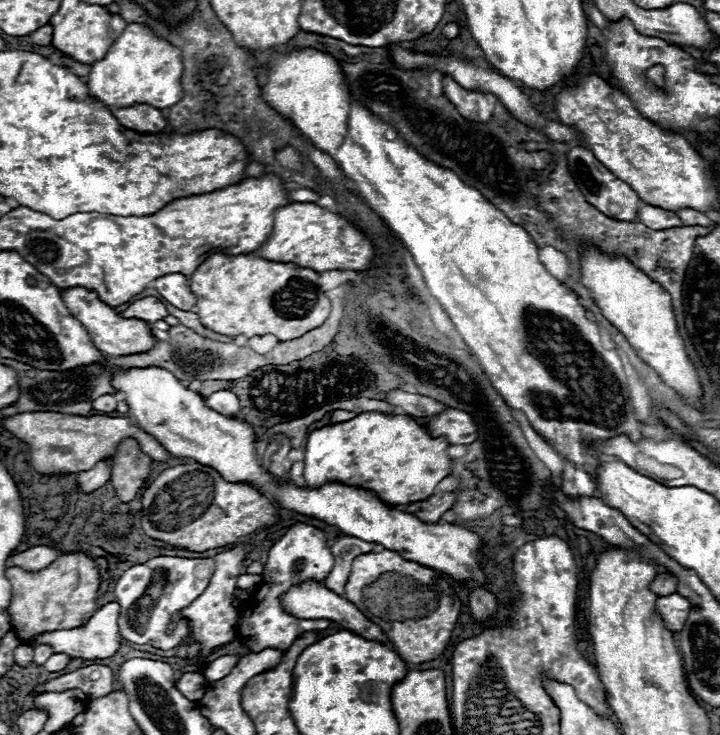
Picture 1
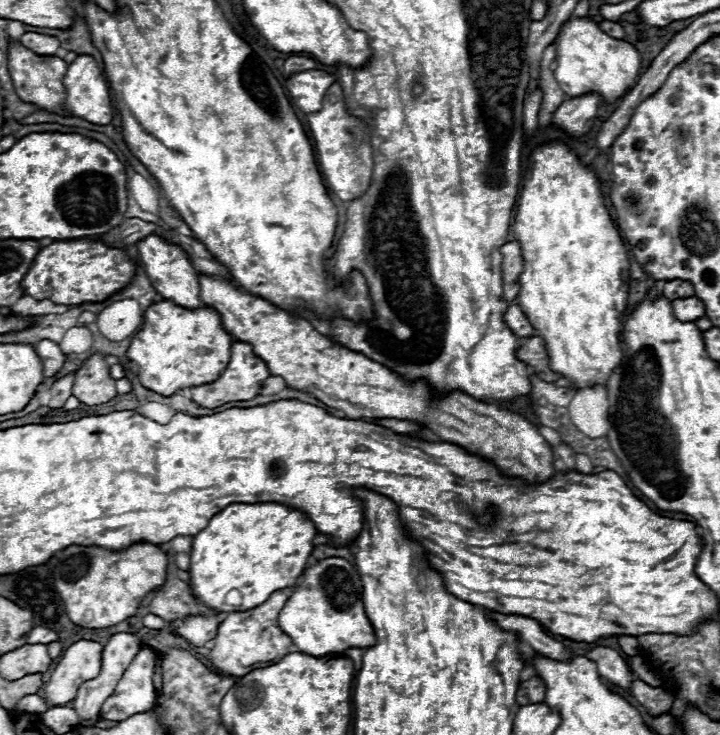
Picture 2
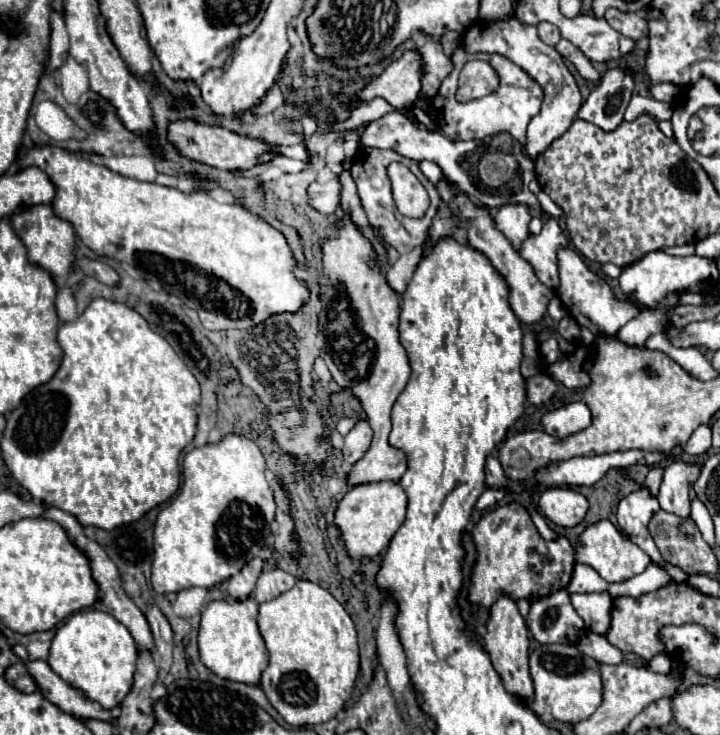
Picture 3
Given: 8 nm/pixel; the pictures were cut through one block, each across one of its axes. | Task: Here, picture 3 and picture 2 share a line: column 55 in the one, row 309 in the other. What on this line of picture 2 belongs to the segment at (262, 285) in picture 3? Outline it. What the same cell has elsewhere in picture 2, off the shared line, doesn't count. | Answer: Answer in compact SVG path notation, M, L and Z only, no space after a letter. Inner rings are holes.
M172 300L152 304L144 312L142 328L132 338L128 358L138 364L140 384L156 394L172 396L178 390L214 382L230 360L234 338L224 330L220 314L212 308L186 310Z

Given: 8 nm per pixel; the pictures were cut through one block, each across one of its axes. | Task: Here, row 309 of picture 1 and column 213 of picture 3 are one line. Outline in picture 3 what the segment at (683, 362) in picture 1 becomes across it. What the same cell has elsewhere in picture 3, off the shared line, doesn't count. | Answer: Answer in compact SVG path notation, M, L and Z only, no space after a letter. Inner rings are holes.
M254 596L232 602L212 600L202 612L198 634L200 658L206 664L206 668L210 668L216 676L234 682L258 684L258 676L268 664L268 652L256 624L256 614L258 614L258 602L254 600Z

